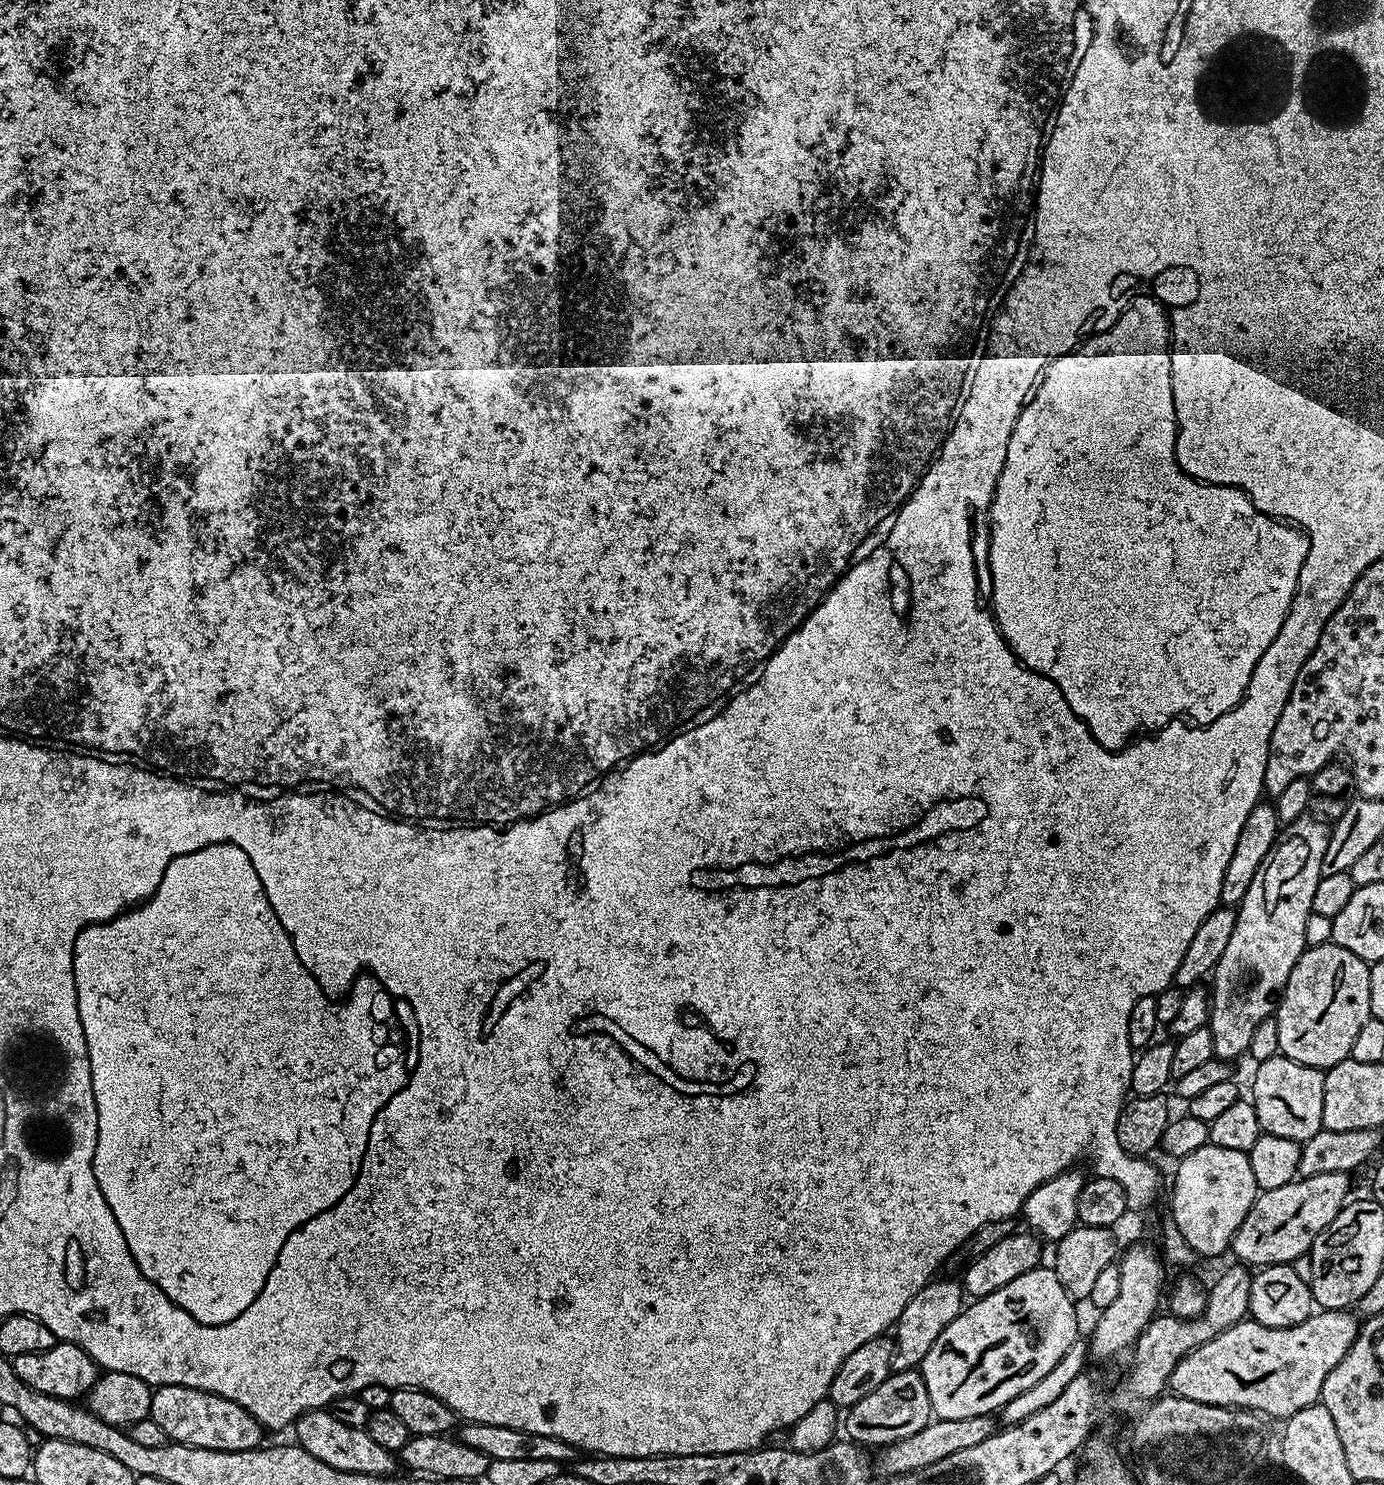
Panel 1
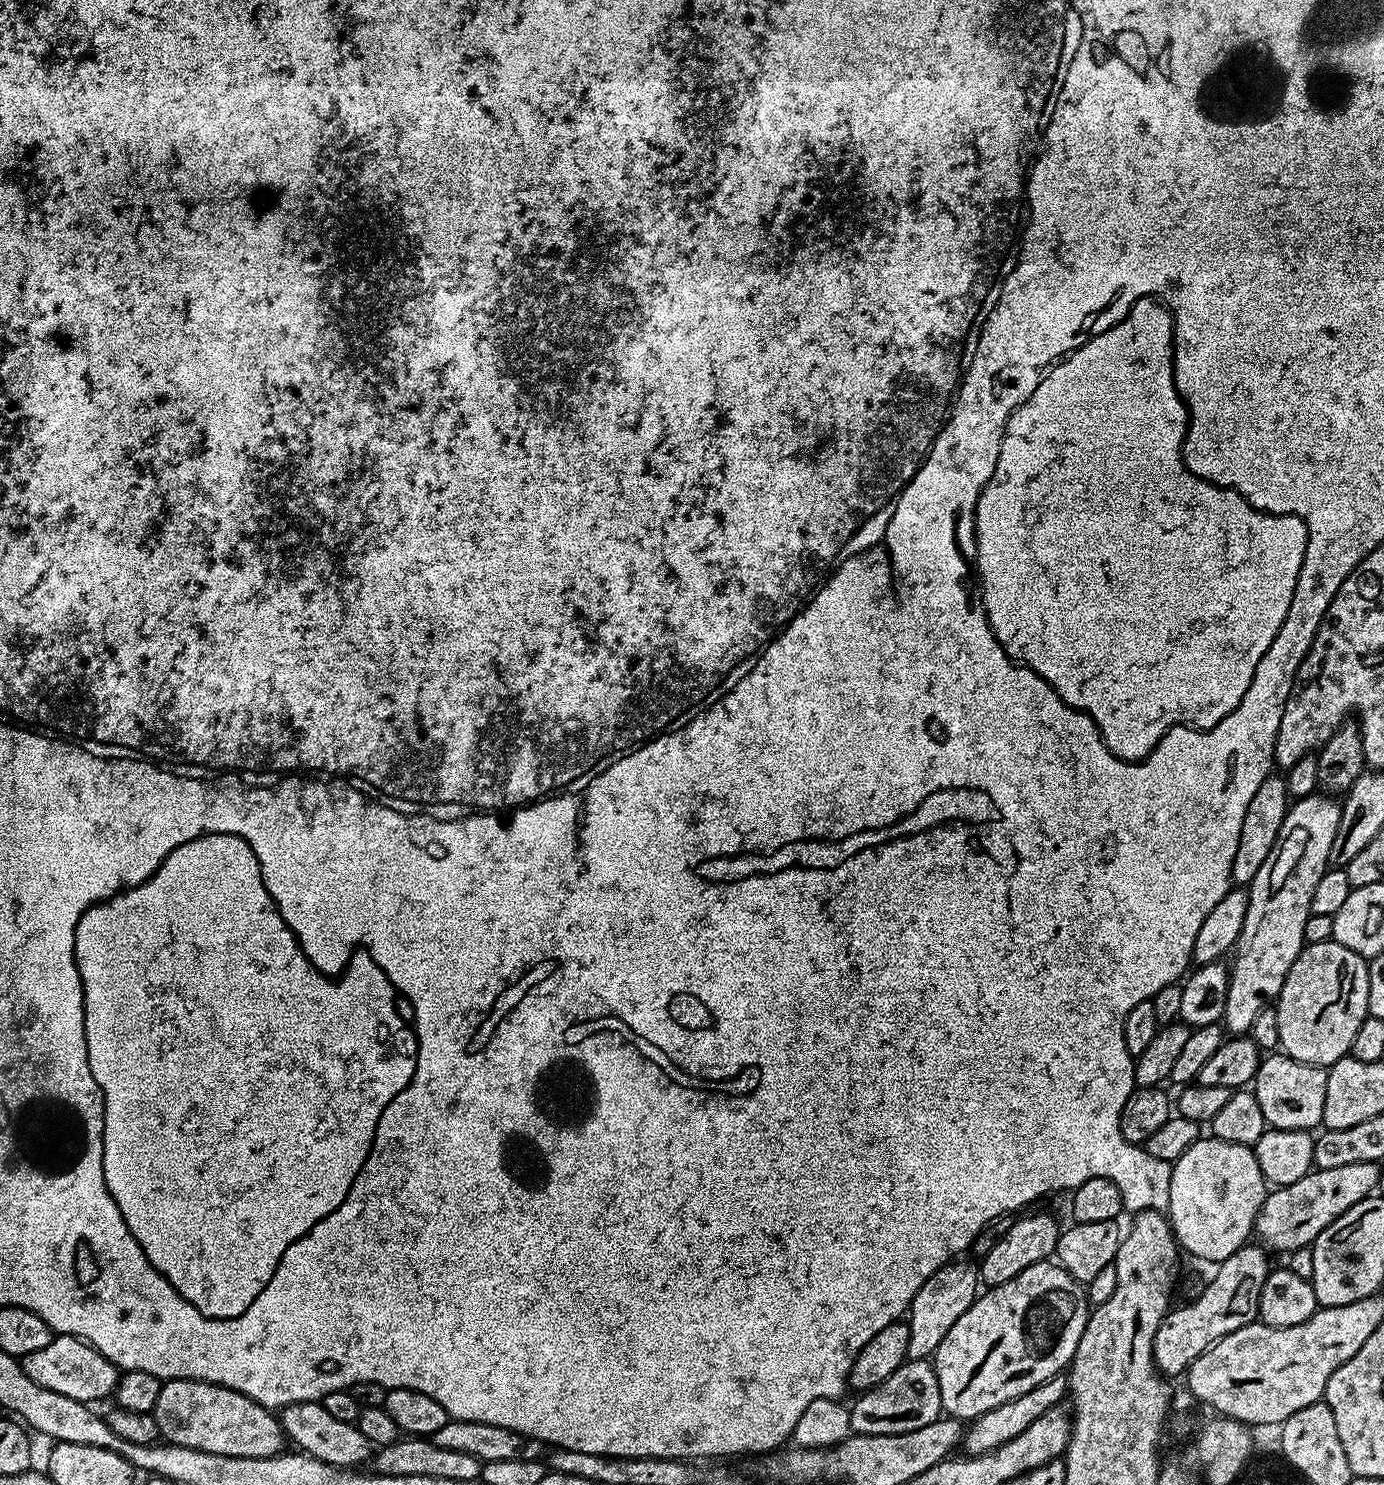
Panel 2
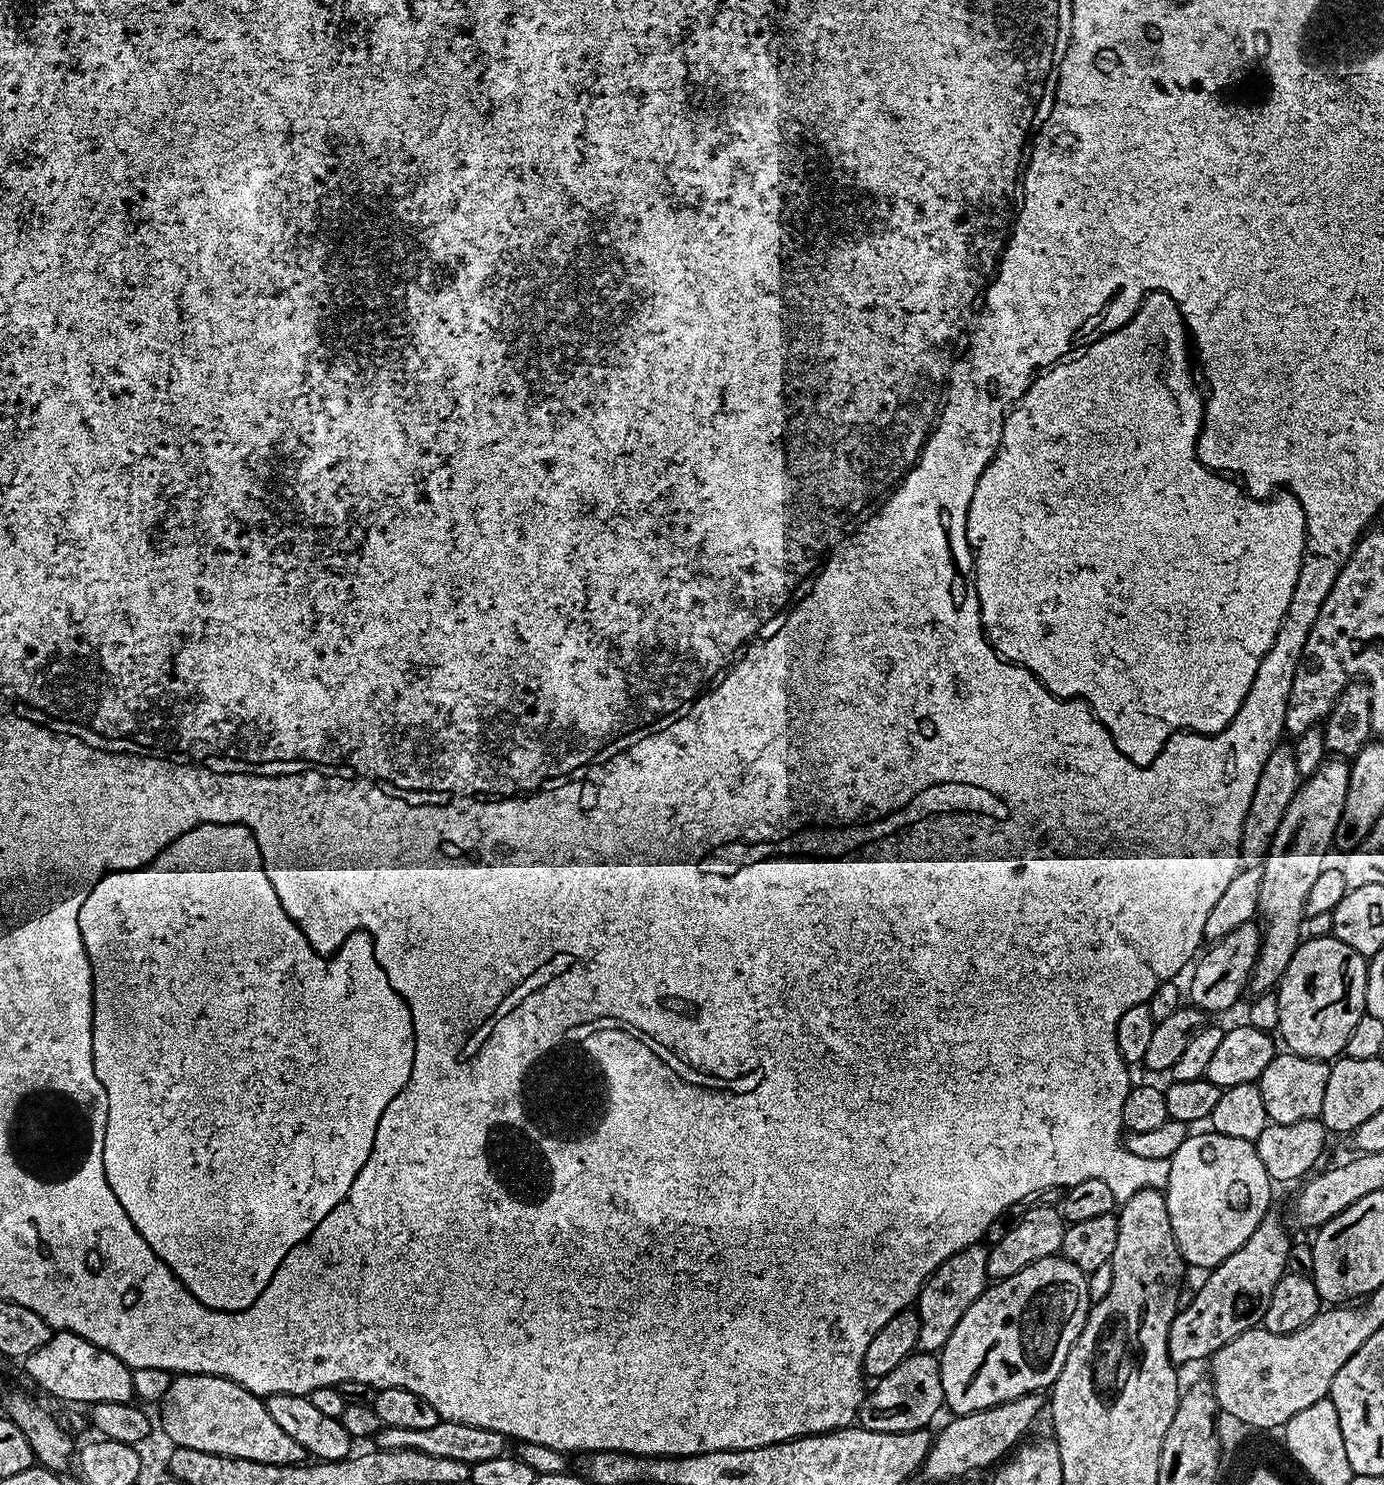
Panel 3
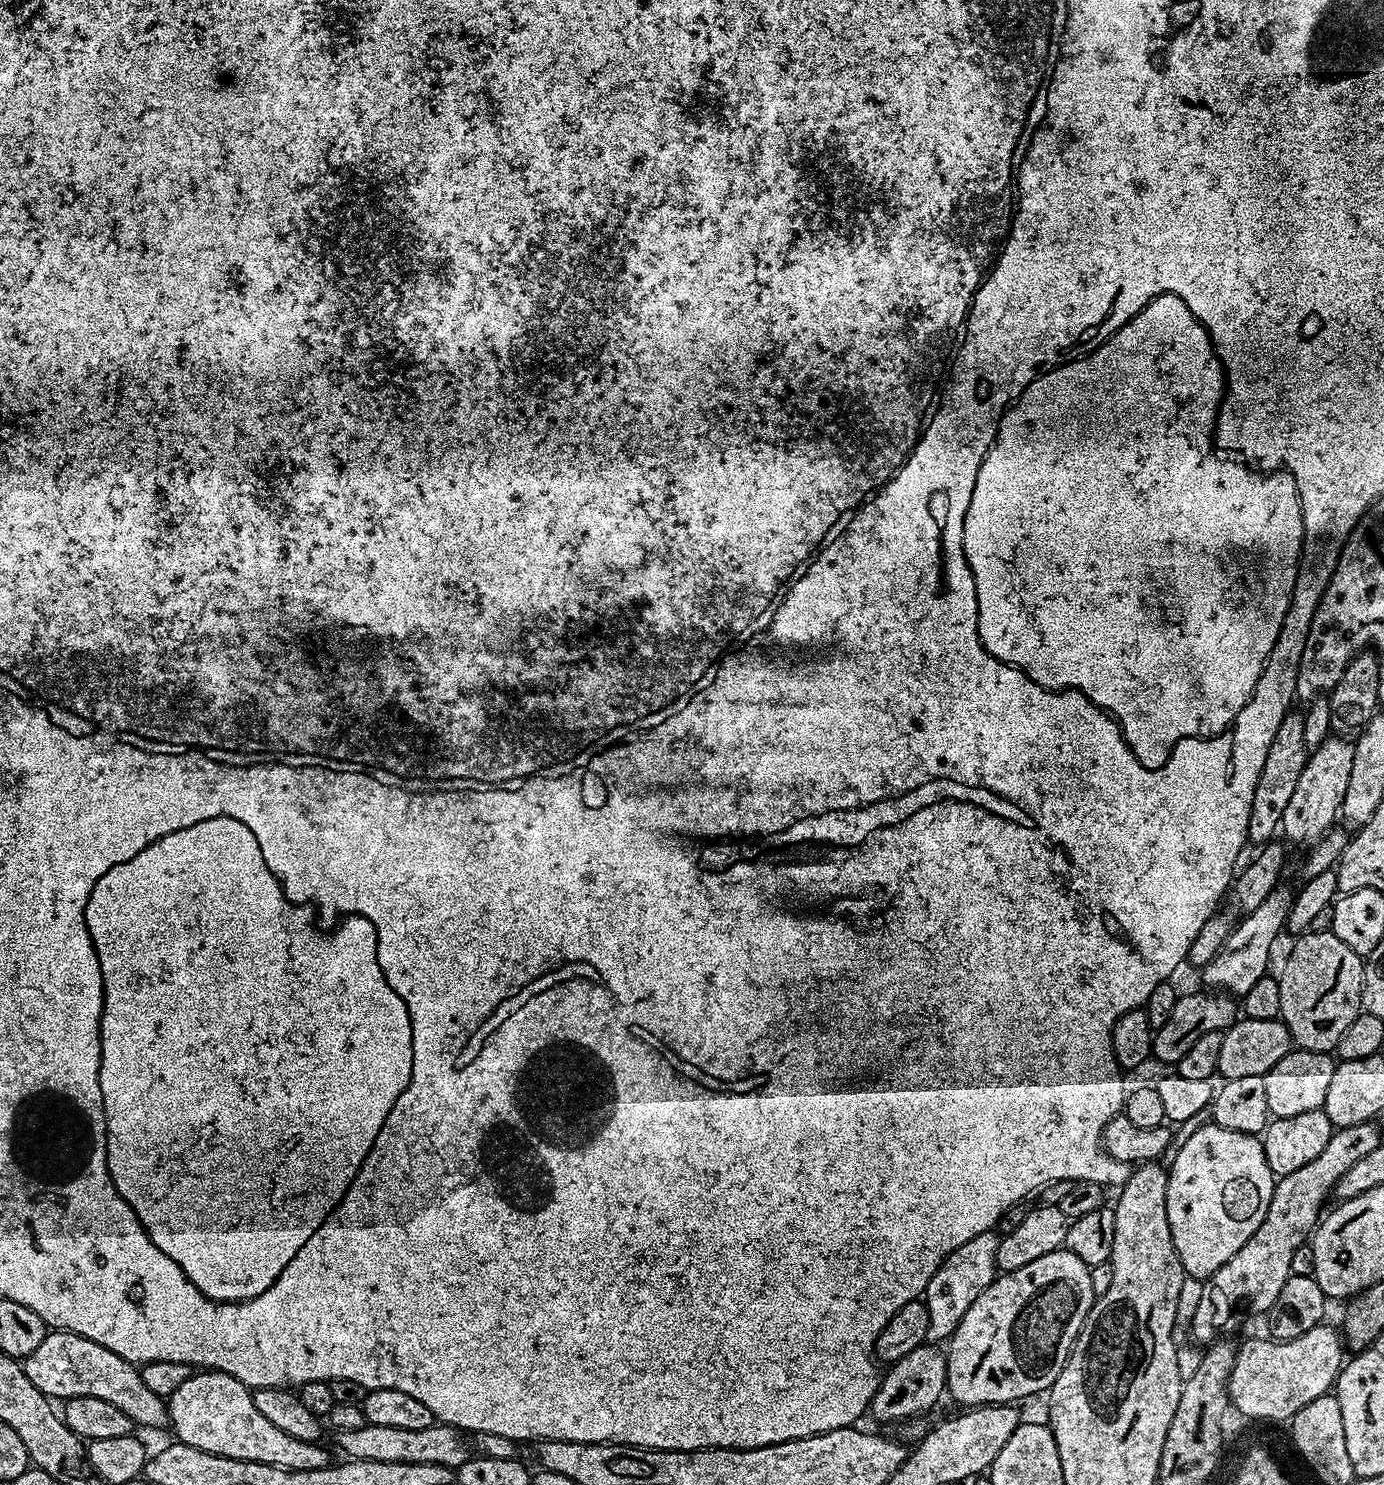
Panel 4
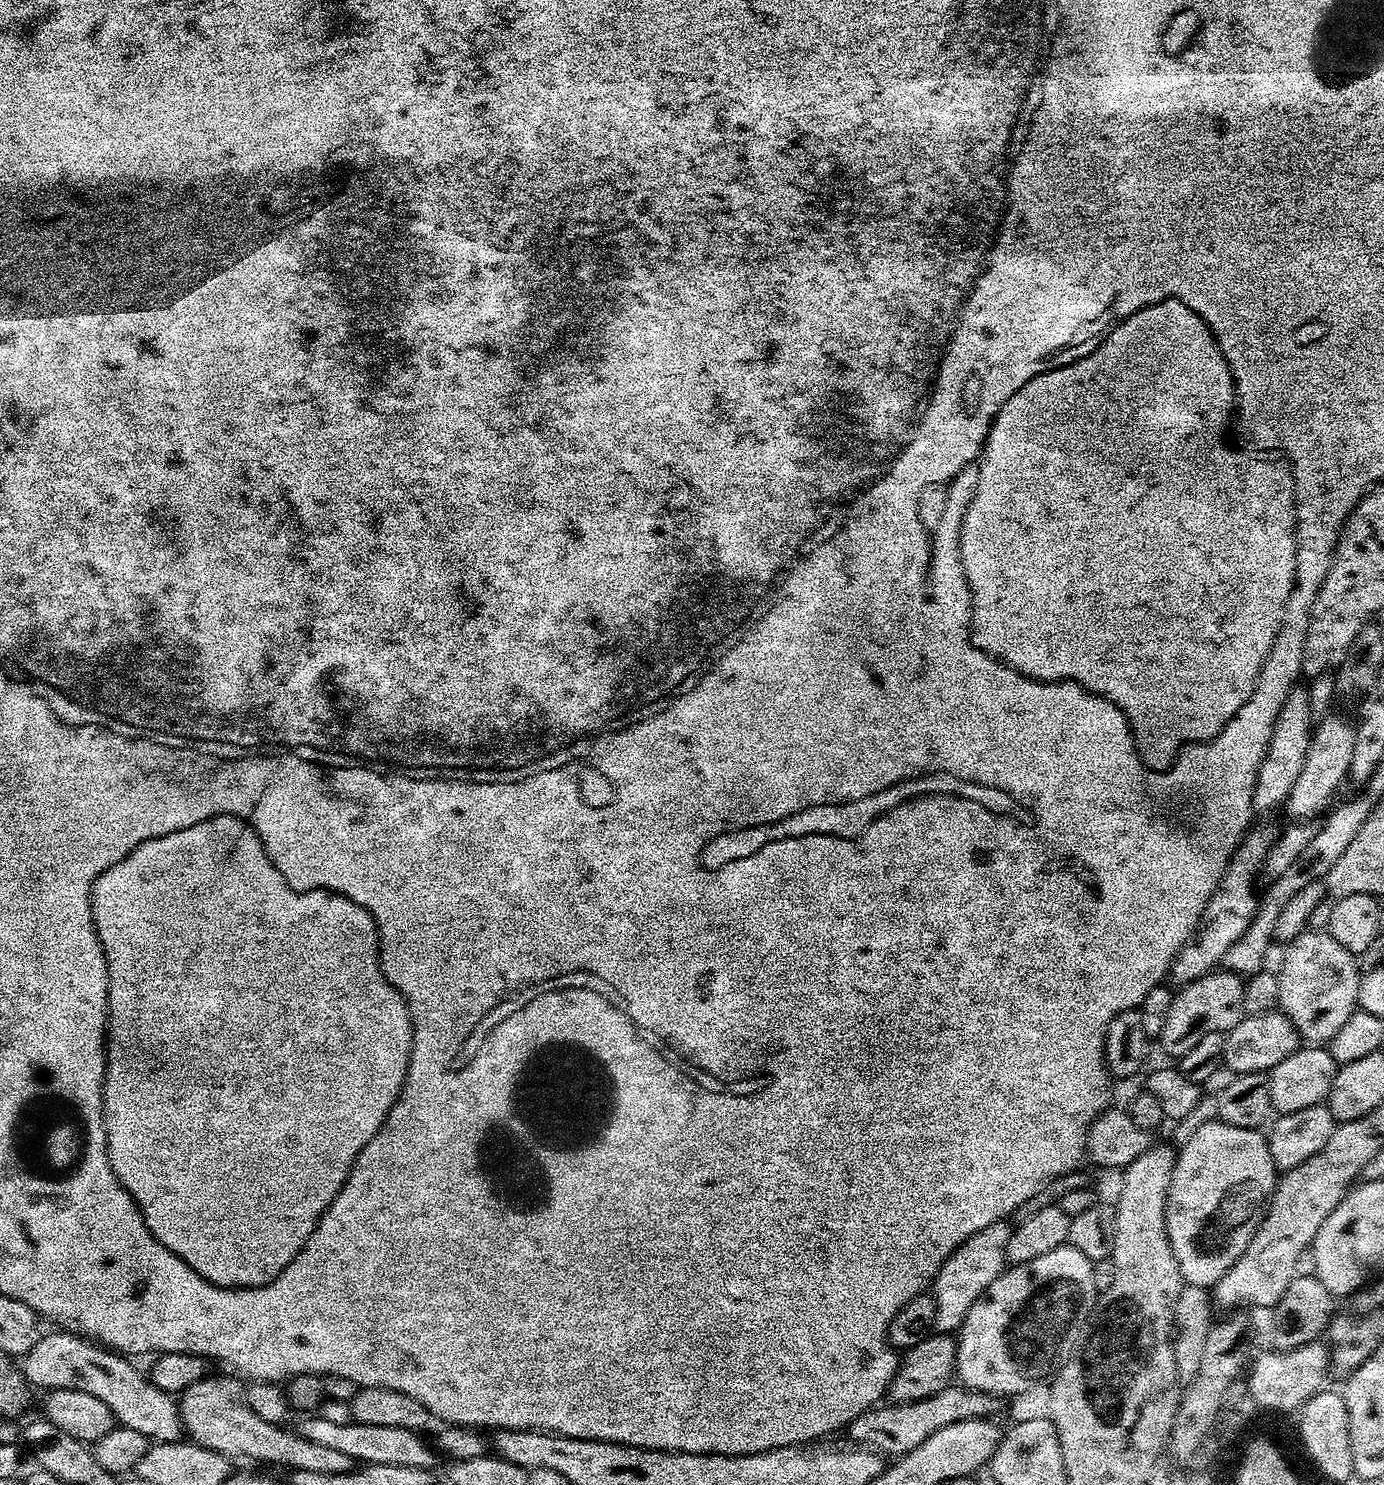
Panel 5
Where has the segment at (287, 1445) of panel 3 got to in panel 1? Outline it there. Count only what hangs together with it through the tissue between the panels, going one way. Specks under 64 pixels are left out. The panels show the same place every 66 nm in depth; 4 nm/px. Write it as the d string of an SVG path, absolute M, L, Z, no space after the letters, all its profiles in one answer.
M161 1384L152 1393L150 1419L158 1422L165 1437L174 1444L189 1444L206 1450L250 1450L261 1447L262 1429L260 1423L238 1402L222 1398L217 1392L194 1390L190 1386Z

